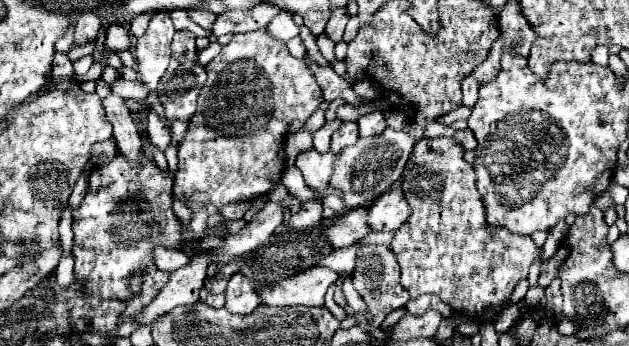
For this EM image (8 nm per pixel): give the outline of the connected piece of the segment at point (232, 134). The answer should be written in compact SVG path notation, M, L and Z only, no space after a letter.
M266 30L236 34L216 60L206 66L208 80L198 96L198 110L186 138L178 148L178 174L174 196L188 202L192 194L206 192L216 208L238 200L256 200L280 182L284 172L284 136L294 120L306 122L322 102L320 86L308 70L304 58L290 56L286 42L272 38Z

